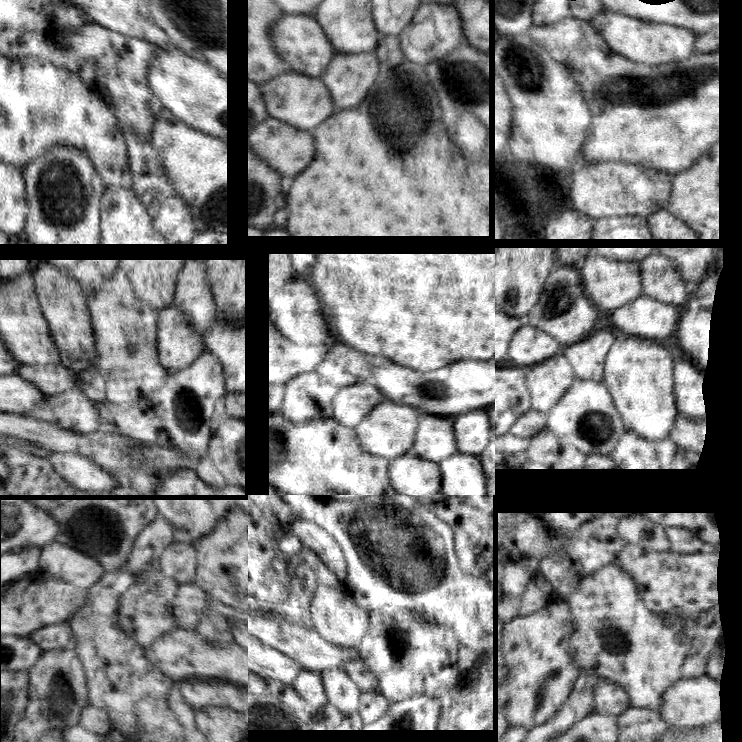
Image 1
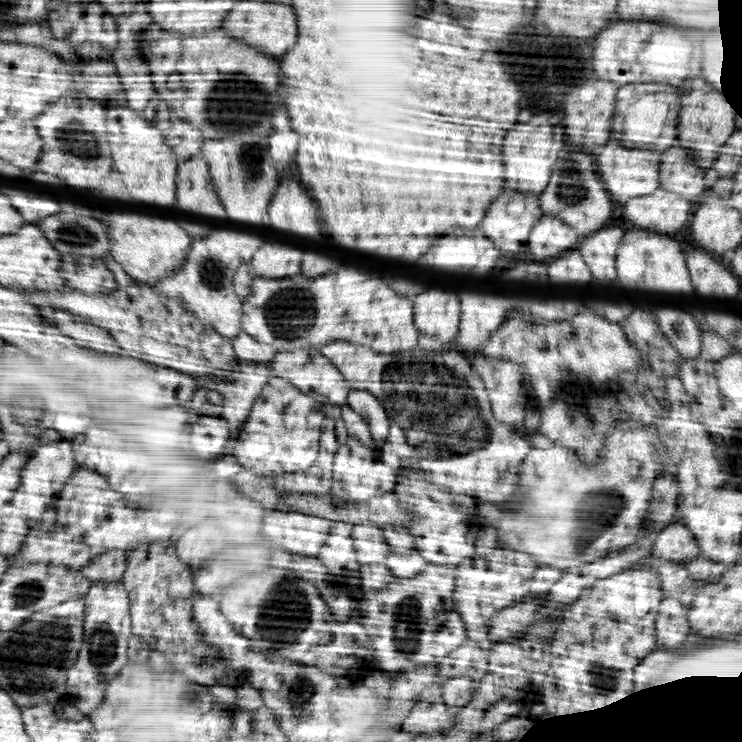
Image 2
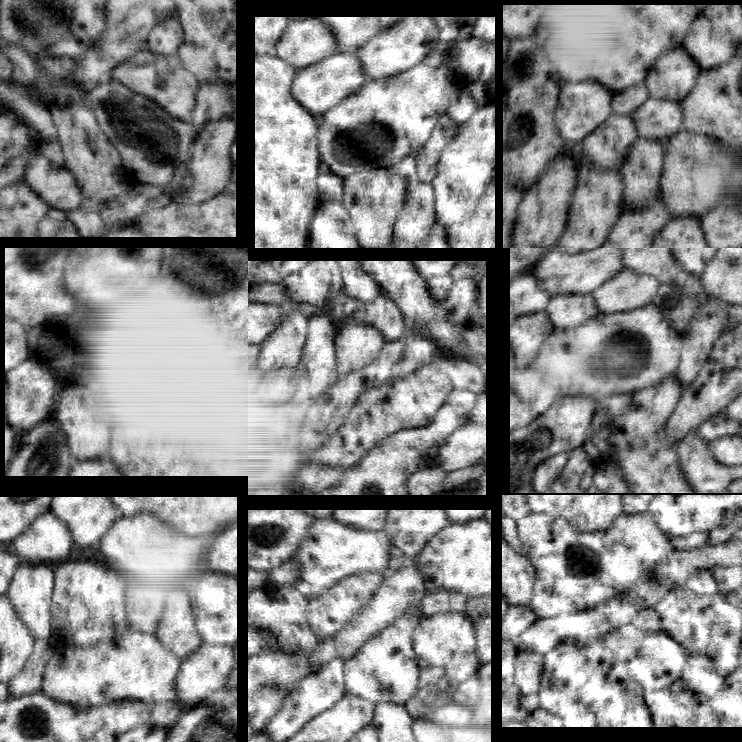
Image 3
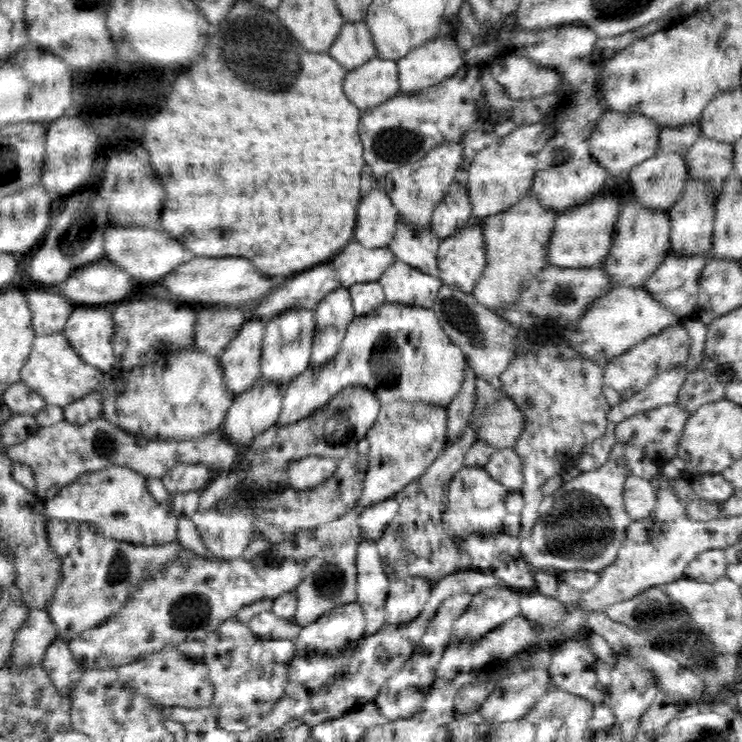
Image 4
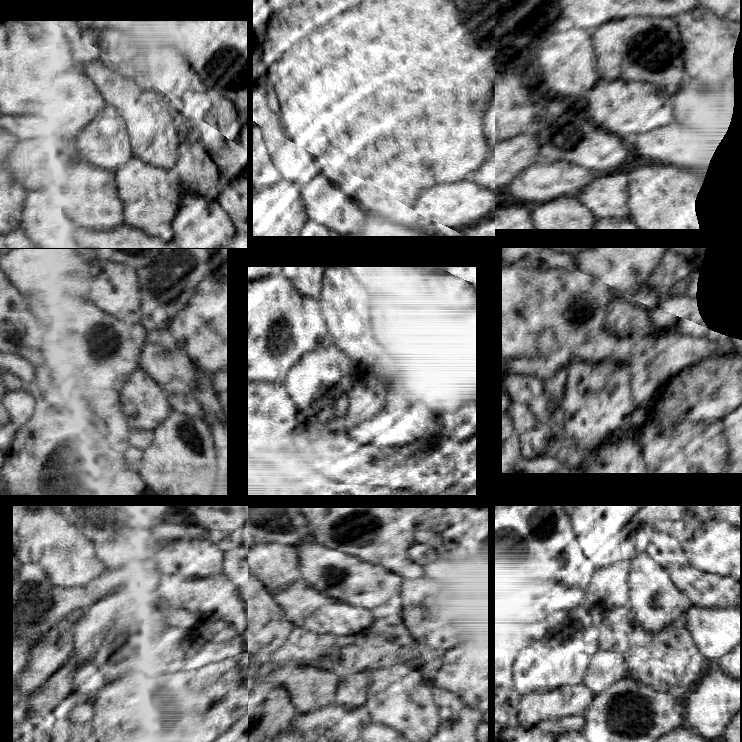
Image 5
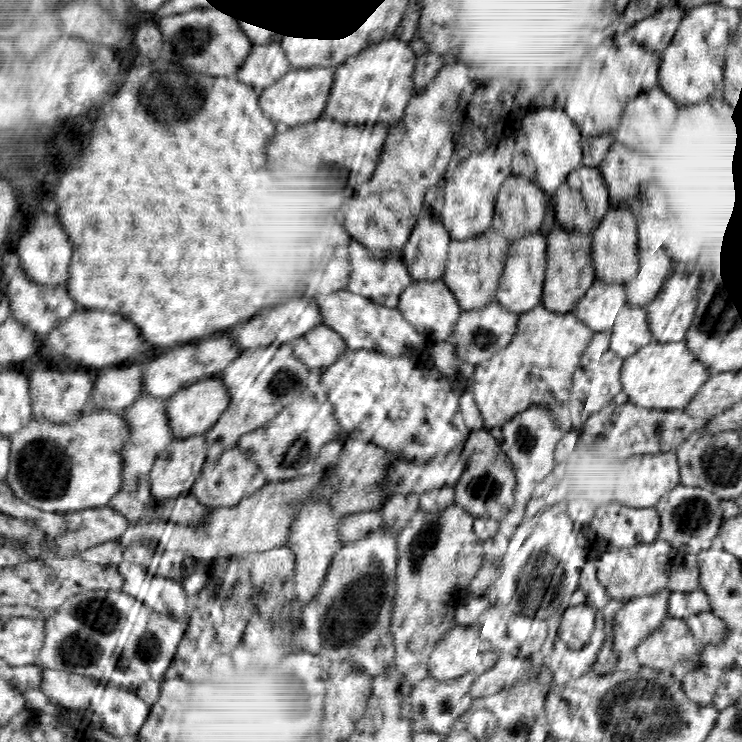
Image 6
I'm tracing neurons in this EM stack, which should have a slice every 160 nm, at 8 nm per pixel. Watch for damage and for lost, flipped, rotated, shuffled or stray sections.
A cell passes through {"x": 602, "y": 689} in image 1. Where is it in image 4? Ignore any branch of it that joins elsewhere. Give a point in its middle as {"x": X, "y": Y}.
{"x": 29, "y": 645}

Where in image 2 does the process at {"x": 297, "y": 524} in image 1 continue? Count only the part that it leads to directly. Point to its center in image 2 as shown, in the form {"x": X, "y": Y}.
{"x": 362, "y": 403}

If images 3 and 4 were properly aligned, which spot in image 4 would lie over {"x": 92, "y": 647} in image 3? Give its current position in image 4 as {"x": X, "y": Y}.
{"x": 162, "y": 376}

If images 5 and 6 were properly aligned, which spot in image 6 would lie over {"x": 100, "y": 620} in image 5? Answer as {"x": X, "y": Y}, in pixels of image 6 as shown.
{"x": 543, "y": 705}

